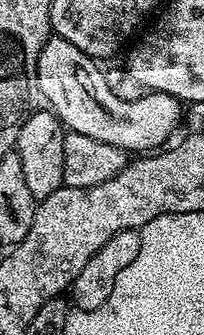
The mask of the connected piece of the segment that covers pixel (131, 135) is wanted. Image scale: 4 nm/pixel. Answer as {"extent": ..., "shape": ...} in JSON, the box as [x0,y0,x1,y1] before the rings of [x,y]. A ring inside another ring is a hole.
{"extent":[36,36,183,154],"shape":[[[50,36],[38,56],[36,69],[41,99],[69,131],[90,136],[94,141],[113,144],[134,154],[163,147],[181,125],[183,105],[168,93],[156,91],[145,93],[141,100],[121,100],[96,66],[97,59],[88,57],[67,40]]]}

